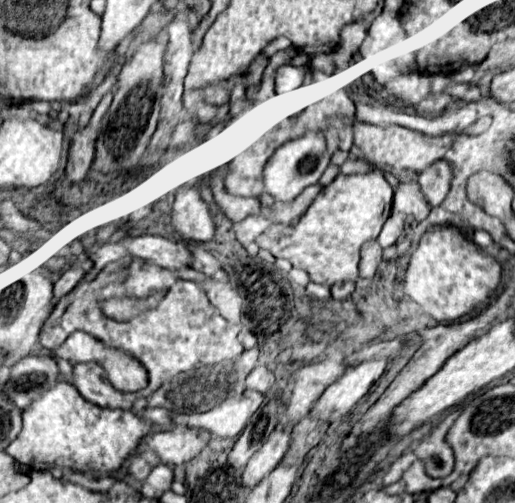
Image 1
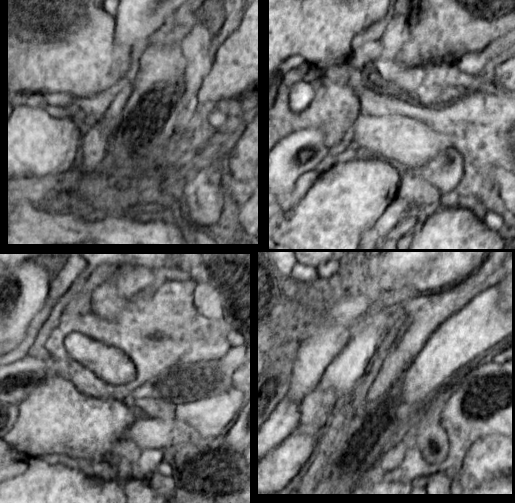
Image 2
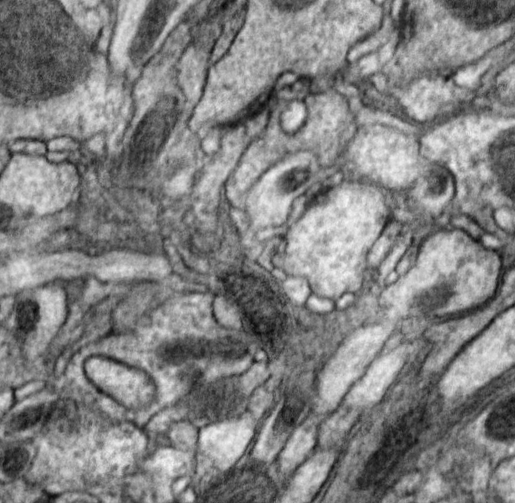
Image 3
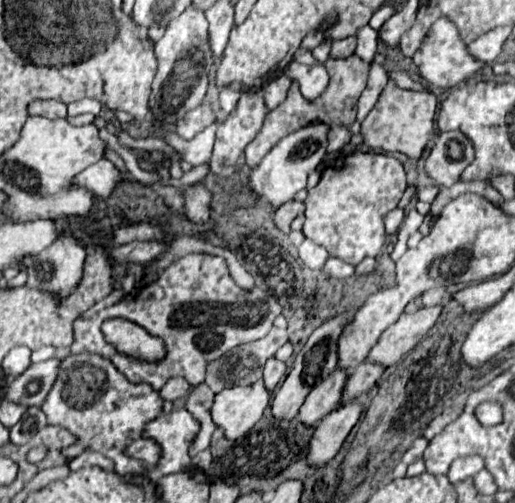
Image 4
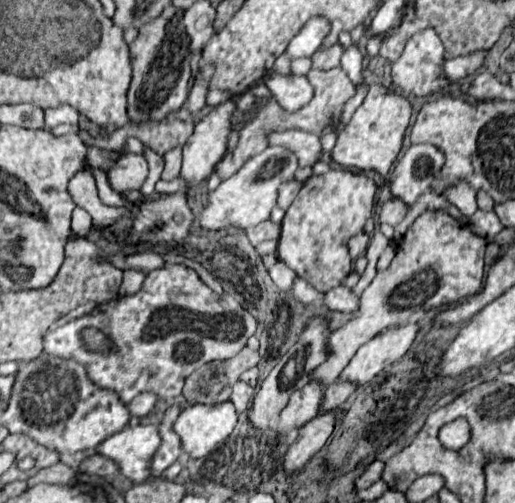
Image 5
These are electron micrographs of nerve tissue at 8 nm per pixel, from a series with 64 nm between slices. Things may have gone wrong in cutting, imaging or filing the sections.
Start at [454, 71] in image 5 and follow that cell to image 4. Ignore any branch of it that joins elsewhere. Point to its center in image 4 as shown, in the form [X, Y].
[487, 49]

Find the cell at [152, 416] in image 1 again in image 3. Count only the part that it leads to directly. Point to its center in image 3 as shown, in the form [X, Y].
[183, 435]

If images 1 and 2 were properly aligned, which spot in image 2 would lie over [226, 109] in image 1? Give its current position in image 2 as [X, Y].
[240, 120]

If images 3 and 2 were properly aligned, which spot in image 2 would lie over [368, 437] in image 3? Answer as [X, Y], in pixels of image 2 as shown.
[351, 412]

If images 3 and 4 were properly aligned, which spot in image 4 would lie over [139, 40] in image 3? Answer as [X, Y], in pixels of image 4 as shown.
[161, 3]

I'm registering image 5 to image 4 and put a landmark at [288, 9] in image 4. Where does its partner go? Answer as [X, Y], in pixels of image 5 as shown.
[269, 20]

